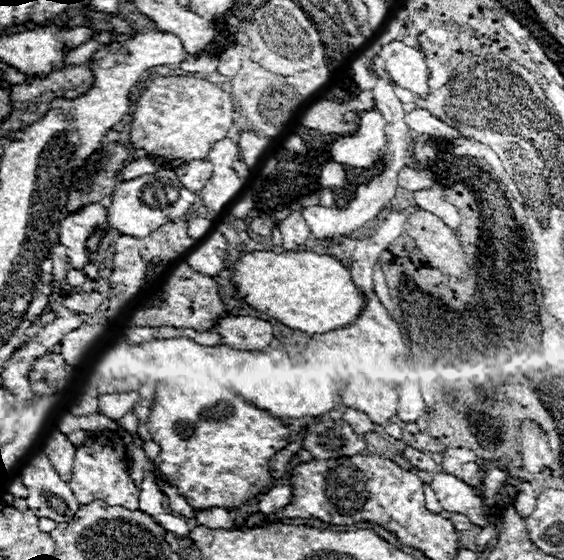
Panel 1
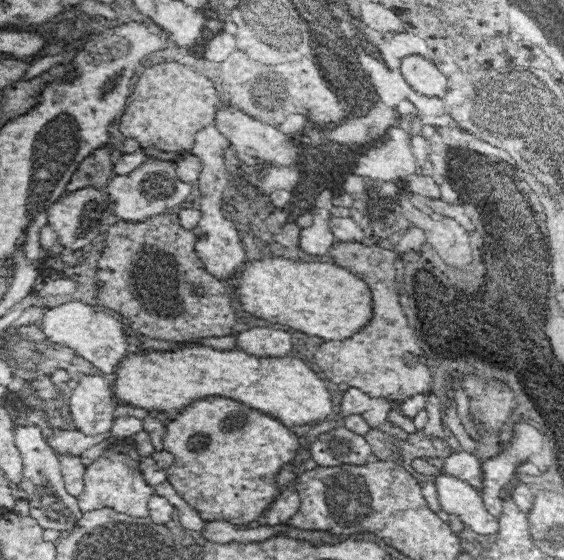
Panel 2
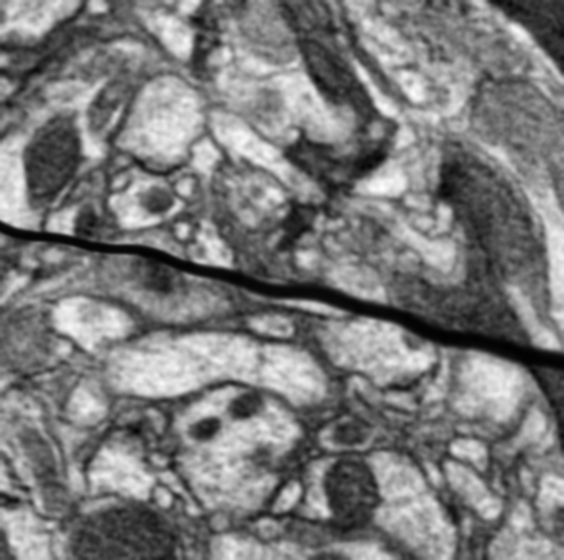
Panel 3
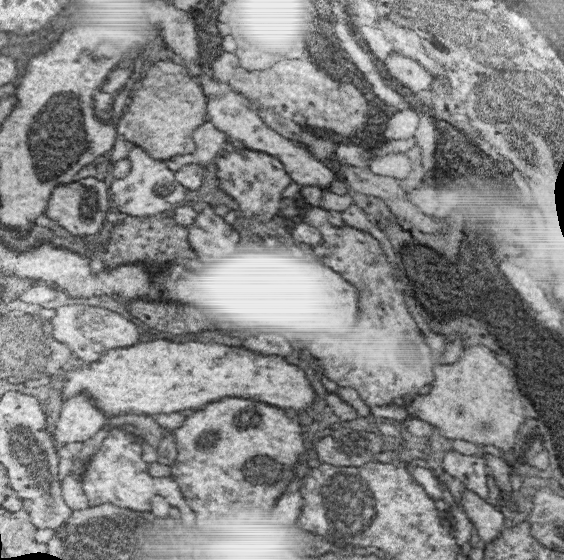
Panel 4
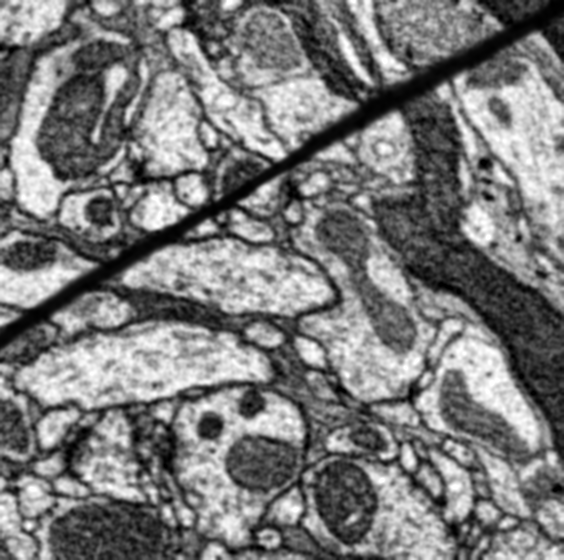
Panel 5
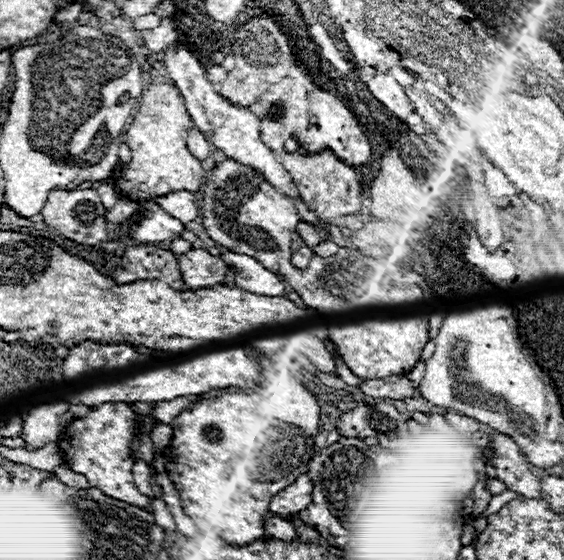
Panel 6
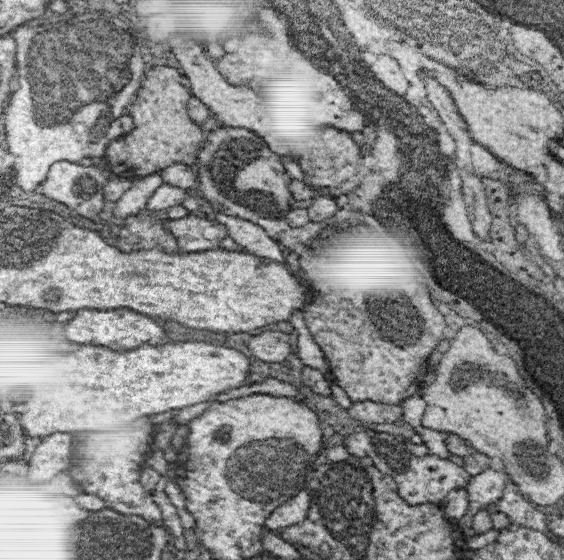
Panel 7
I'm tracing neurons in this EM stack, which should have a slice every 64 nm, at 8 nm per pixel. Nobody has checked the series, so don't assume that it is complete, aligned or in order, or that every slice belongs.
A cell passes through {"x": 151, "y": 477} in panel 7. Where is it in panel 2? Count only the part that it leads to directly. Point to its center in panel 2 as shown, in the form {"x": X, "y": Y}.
{"x": 160, "y": 509}

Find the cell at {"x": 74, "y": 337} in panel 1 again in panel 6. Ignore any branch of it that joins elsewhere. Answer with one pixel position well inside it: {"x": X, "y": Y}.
{"x": 13, "y": 281}

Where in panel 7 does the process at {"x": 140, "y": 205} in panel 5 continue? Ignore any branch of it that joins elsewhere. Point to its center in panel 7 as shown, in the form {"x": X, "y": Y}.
{"x": 165, "y": 197}

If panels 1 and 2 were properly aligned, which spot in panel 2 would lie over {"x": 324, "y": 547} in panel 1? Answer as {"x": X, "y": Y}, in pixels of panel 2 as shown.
{"x": 325, "y": 553}

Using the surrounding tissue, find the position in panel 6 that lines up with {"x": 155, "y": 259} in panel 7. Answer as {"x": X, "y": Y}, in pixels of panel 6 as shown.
{"x": 155, "y": 291}

